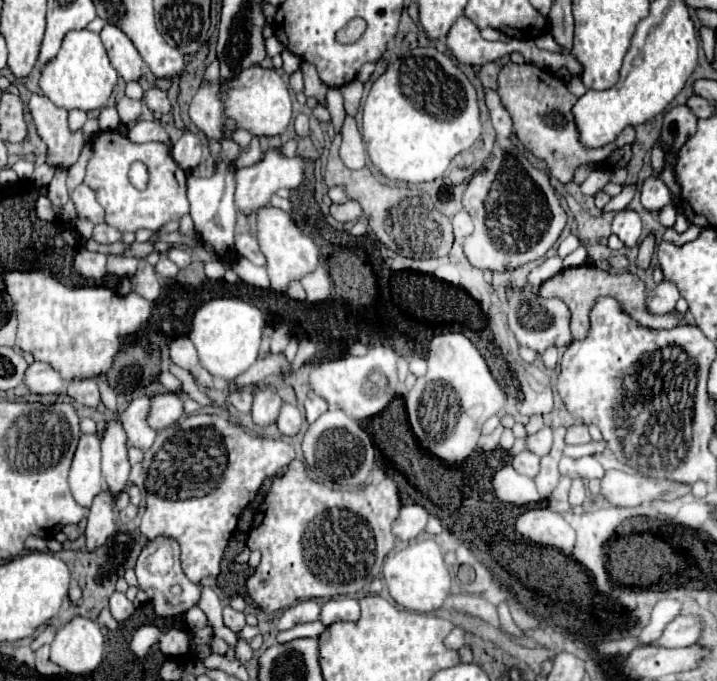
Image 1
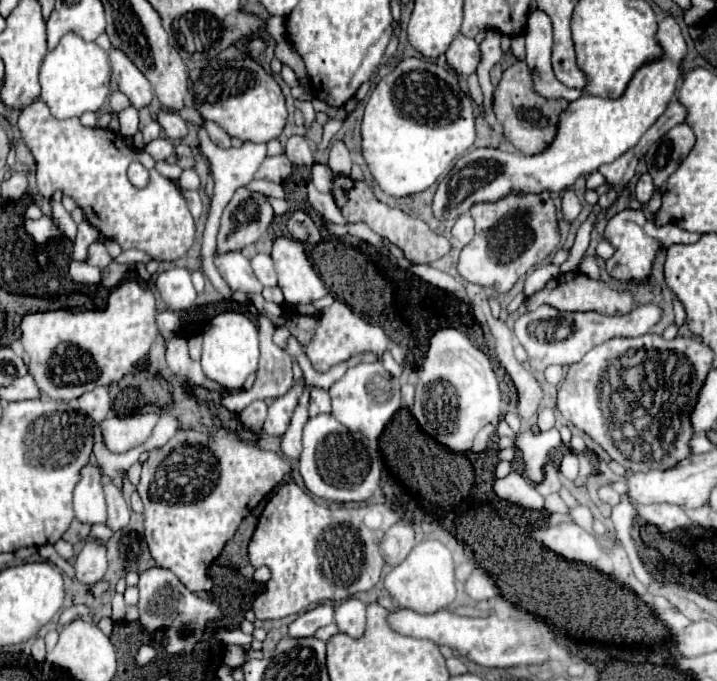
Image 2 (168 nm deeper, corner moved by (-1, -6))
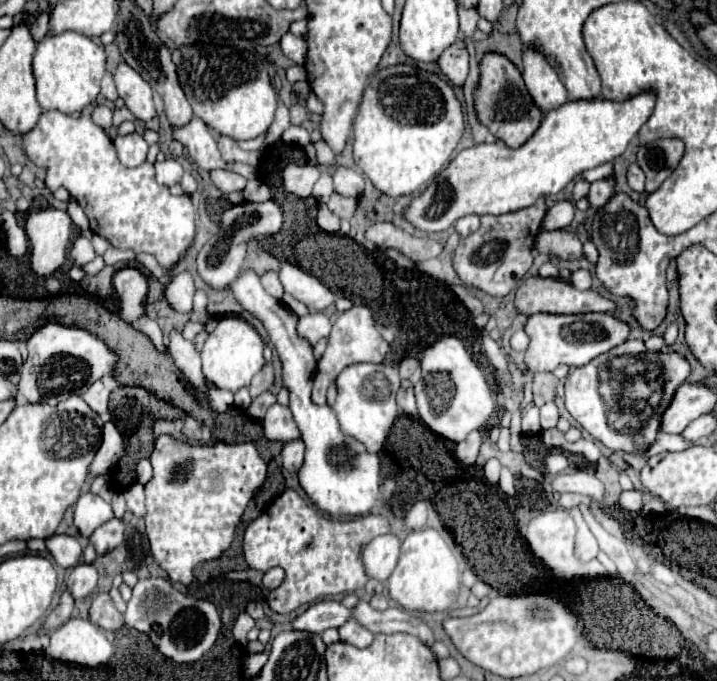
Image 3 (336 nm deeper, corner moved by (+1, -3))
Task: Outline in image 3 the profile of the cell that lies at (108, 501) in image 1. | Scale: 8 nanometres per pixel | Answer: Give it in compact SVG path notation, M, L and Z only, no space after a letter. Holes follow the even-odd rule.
M81 561L71 569L71 573L67 577L67 587L71 589L75 599L83 599L95 589L97 579L99 579L97 567L93 563L83 563Z

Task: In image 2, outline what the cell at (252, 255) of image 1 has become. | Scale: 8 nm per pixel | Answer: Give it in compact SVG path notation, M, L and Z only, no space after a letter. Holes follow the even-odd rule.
M257 254L251 260L251 266L253 266L253 272L263 286L277 286L277 274L275 274L275 268L273 268L273 262L269 256Z

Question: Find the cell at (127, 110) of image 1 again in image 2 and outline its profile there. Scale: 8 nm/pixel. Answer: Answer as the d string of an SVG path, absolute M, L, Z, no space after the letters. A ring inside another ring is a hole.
M113 90L109 100L111 100L111 110L113 112L121 112L121 110L125 110L129 106L129 98L123 92L119 92L119 90Z

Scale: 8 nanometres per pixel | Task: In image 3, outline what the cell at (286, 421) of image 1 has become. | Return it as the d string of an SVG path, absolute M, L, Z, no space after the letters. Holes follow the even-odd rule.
M293 439L293 441L287 441L283 445L283 451L281 451L281 459L283 459L283 467L287 471L293 471L297 473L301 463L303 463L303 453L305 453L305 445L301 439Z

